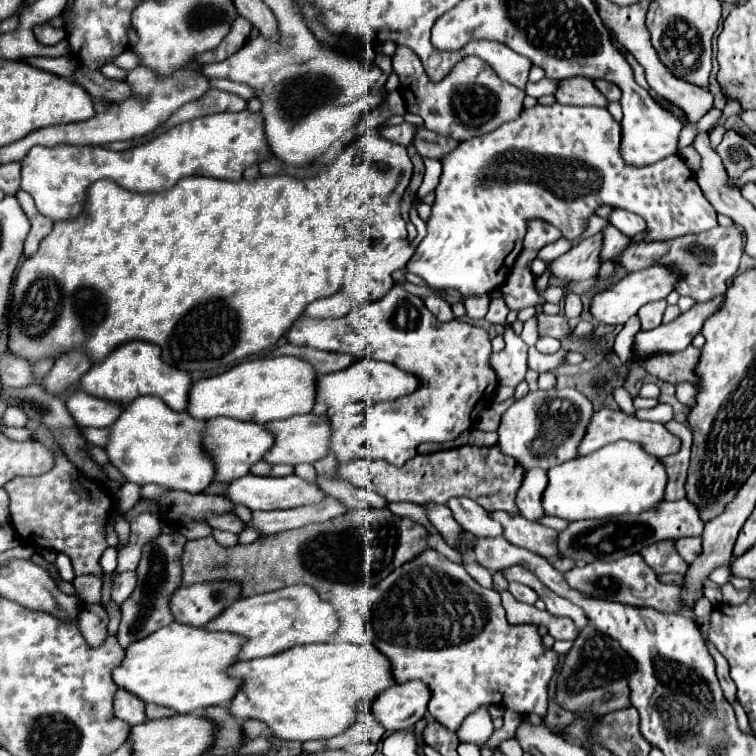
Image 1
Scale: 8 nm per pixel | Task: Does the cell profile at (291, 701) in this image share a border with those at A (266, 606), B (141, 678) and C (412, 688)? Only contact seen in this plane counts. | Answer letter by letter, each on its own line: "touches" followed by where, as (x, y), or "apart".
A: touches (265, 655)
B: touches (233, 678)
C: touches (373, 699)

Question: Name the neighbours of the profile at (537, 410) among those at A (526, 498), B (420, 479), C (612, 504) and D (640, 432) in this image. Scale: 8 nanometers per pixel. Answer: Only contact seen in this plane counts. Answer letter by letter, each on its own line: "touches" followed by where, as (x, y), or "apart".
A: touches (537, 467)
B: touches (511, 456)
C: touches (564, 462)
D: touches (585, 433)

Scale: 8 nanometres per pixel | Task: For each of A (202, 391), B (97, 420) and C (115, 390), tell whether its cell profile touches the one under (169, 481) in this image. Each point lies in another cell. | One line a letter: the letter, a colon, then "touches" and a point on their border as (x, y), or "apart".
A: touches (194, 417)
B: touches (116, 418)
C: touches (157, 398)

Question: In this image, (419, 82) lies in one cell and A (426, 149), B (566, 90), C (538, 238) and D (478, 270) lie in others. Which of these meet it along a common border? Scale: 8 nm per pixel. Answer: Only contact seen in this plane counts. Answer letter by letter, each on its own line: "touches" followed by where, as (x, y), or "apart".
A: touches (442, 134)
B: apart
C: apart
D: touches (507, 121)

